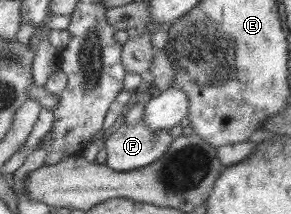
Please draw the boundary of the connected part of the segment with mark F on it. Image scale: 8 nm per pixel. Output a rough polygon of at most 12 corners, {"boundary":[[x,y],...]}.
{"boundary":[[141,118],[105,140],[105,164],[131,171],[161,157],[172,138]]}

